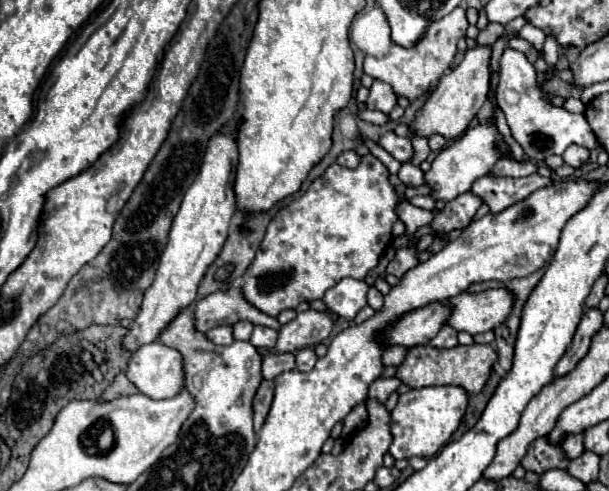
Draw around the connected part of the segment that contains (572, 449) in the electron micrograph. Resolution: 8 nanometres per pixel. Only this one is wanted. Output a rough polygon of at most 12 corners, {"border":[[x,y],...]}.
{"border":[[583,432],[567,436],[561,448],[571,460],[583,452]]}

